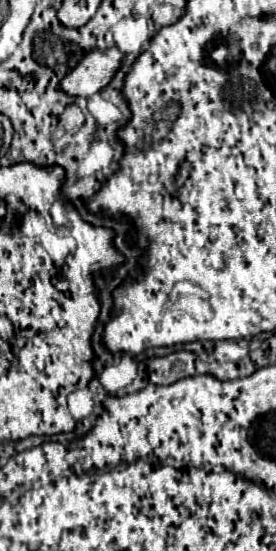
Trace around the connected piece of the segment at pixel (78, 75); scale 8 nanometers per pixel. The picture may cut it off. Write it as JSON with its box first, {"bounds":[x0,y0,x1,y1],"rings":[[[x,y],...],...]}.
{"bounds":[58,48,122,98],"rings":[[[116,48],[90,50],[60,82],[58,88],[68,96],[88,98],[100,92],[120,68],[122,52]]]}

